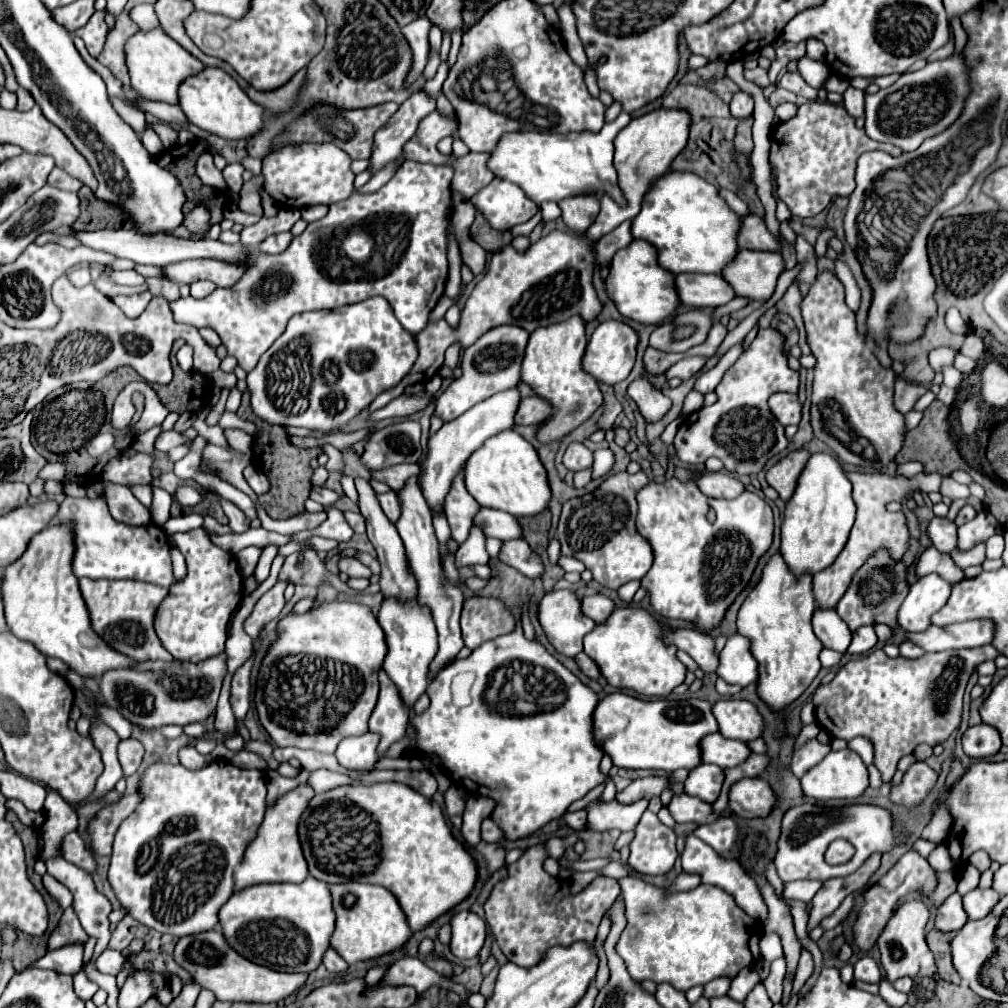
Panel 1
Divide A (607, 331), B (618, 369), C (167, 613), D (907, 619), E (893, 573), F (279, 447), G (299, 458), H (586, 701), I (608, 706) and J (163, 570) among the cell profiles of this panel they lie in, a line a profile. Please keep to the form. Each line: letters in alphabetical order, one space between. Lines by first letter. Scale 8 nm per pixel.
A B
C
D
E
F G
H
I
J

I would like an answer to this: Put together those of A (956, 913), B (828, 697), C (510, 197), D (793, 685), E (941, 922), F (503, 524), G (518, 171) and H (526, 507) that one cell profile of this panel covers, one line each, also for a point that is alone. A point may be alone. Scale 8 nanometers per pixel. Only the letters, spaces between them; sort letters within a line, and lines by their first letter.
A E
B
C
D
F
G
H

